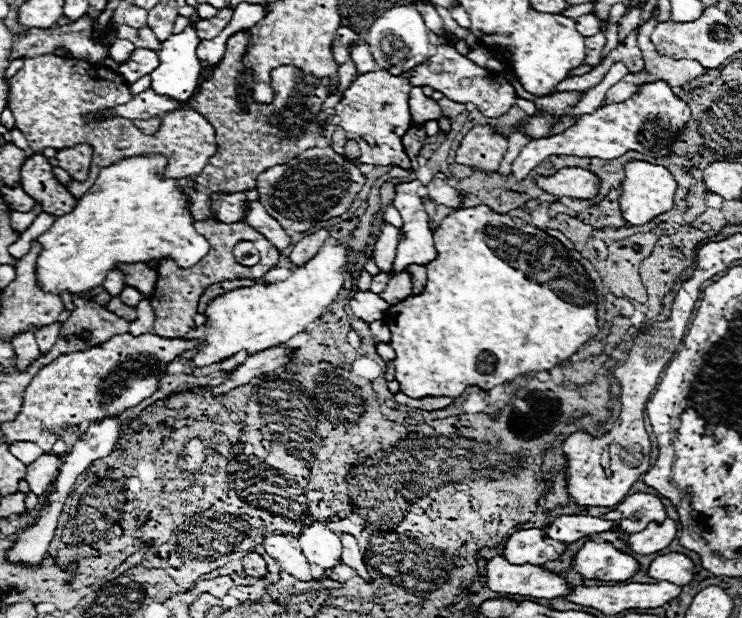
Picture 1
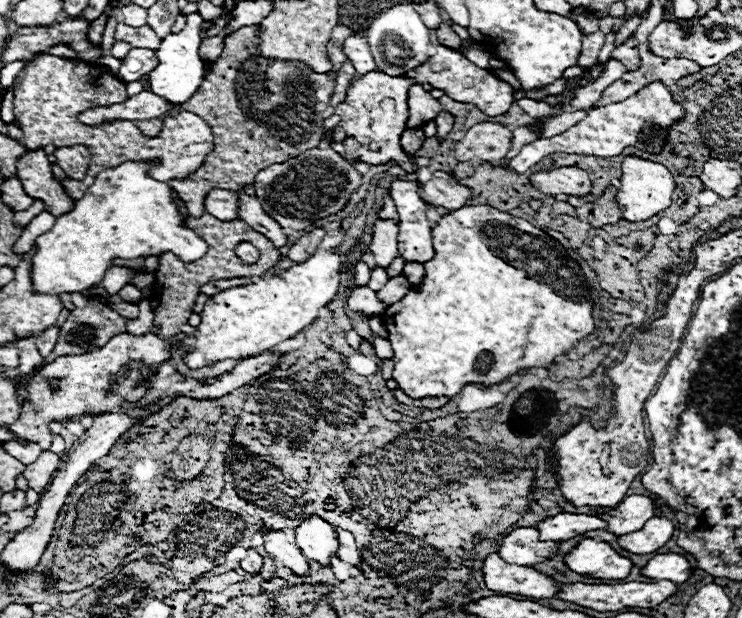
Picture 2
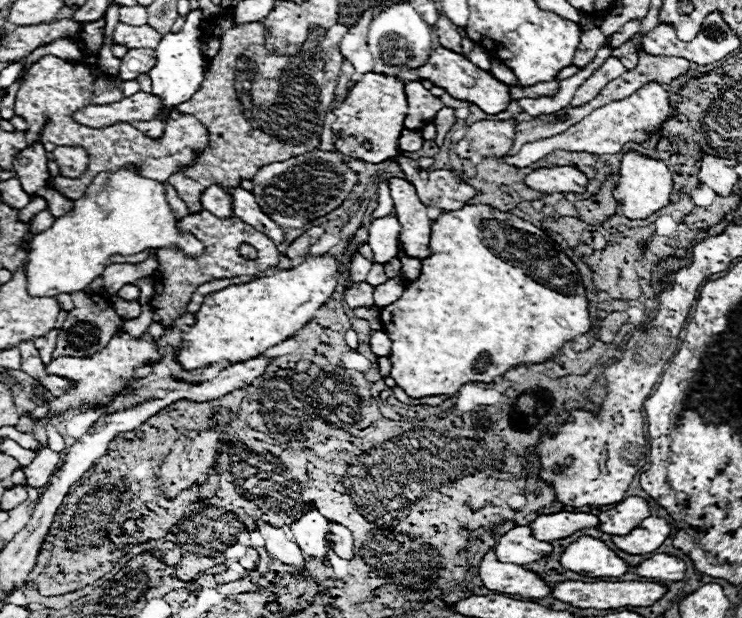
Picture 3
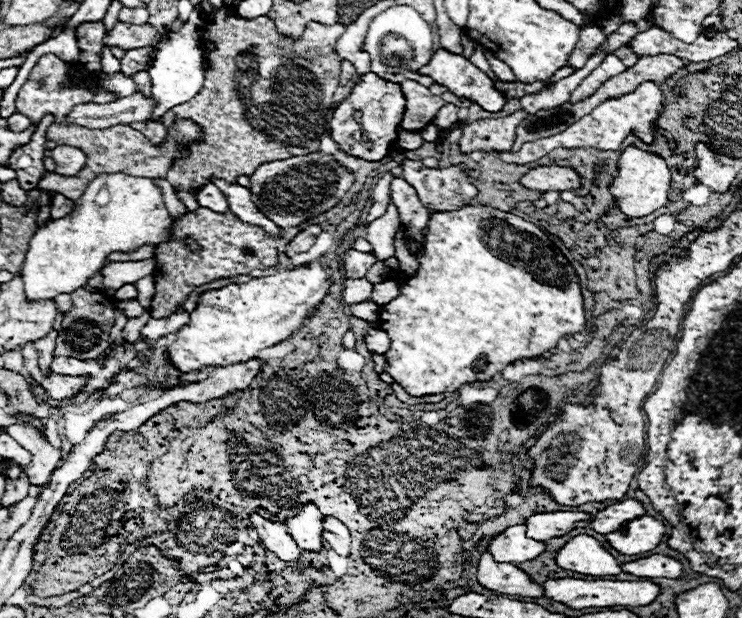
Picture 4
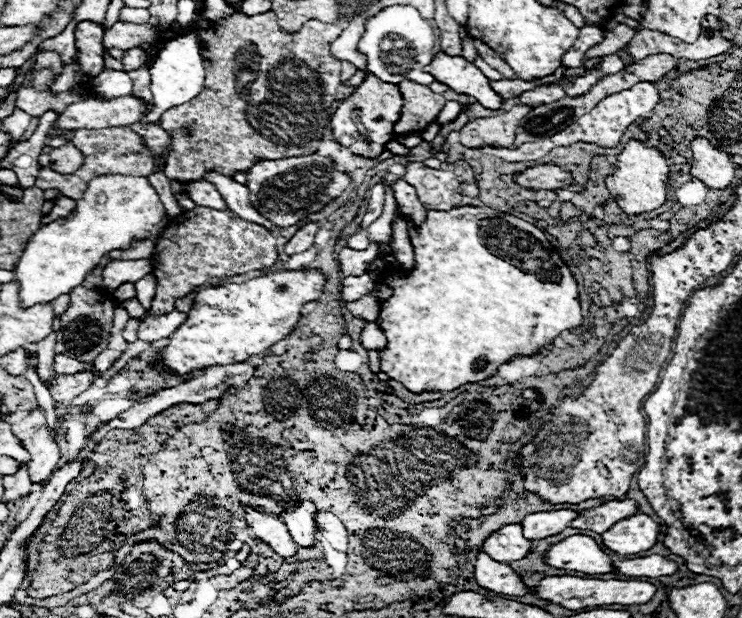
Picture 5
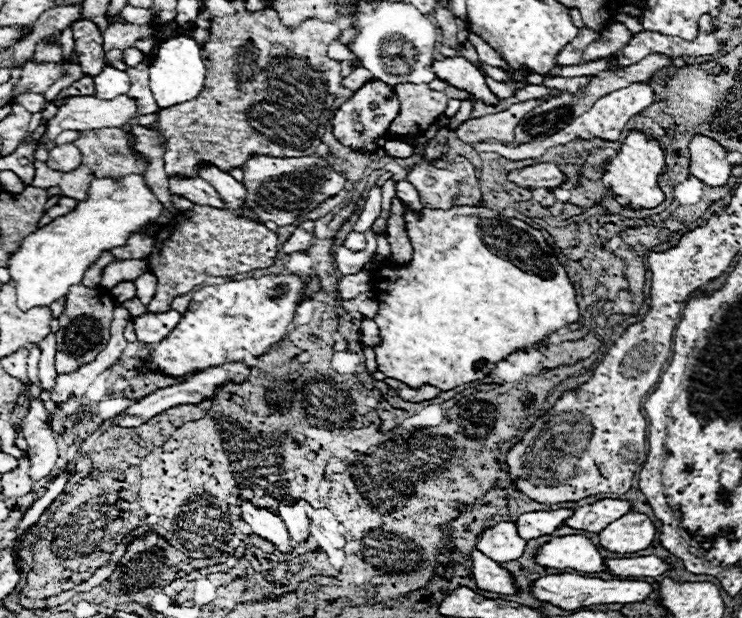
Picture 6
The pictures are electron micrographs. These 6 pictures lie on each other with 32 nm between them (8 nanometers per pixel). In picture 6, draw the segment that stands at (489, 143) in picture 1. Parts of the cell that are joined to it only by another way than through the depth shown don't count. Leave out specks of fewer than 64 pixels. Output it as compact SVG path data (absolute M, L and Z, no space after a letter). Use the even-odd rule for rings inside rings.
M544 100L518 102L500 114L470 118L456 130L456 134L466 144L488 142L488 140L496 140L500 144L510 144L510 142L514 142L514 128L522 120L522 116L526 116L526 112L530 112L534 106L538 106L542 102Z

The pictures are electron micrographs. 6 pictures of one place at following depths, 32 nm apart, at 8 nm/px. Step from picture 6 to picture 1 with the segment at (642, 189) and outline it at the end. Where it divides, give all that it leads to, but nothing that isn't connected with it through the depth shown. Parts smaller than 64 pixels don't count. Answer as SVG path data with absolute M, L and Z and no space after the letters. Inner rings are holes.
M628 162L626 168L626 178L620 188L620 212L622 218L632 224L632 226L642 226L650 222L652 218L672 210L674 206L674 194L676 194L676 182L672 174L664 166L654 166L648 162Z

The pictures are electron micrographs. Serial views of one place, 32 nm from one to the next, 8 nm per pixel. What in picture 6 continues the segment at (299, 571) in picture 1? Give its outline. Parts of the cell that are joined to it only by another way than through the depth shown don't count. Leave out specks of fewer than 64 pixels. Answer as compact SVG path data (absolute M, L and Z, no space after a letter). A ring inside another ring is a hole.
M250 502L242 504L242 516L250 524L252 532L258 534L260 538L272 542L278 552L282 552L282 554L292 552L294 542L292 542L292 538L290 538L280 516L268 512L266 508L256 508Z

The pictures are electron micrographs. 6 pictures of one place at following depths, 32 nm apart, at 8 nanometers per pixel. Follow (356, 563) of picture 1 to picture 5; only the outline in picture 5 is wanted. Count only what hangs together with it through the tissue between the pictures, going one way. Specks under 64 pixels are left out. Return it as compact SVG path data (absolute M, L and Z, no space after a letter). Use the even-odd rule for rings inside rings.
M318 510L315 514L317 523L316 538L321 546L322 540L328 540L334 550L348 550L348 532L342 522L332 513Z

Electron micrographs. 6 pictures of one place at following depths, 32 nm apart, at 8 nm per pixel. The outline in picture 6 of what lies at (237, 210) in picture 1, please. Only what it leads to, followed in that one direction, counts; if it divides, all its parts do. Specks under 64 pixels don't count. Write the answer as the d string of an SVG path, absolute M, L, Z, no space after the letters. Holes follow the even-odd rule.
M170 178L170 192L178 196L186 196L194 204L206 204L212 208L226 208L220 194L202 178L190 178L190 180L178 180Z

